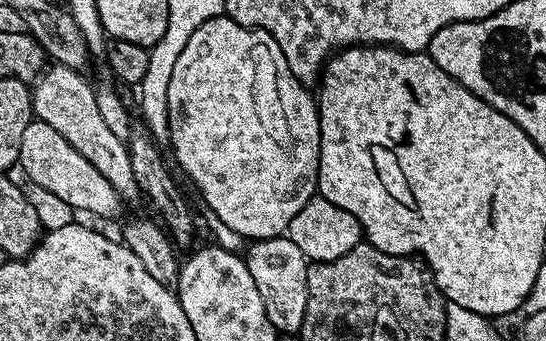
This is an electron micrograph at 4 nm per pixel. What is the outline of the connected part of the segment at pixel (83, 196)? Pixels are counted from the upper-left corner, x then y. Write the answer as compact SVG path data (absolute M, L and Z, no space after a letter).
M32 119L29 127L25 127L25 135L21 135L21 155L19 167L23 168L34 182L58 198L69 203L72 208L83 213L96 213L99 217L115 217L119 213L121 198L116 189L111 186L109 179L70 145L69 139L61 135L61 131L53 131L49 123Z

